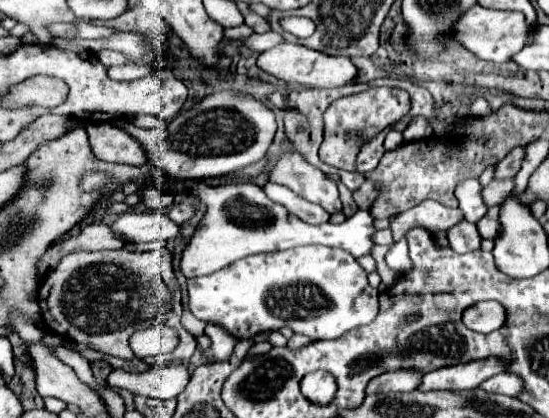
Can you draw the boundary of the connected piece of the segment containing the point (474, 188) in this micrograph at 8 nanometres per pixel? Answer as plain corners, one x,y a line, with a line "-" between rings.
468,178
462,180
456,186
456,198
460,202
460,210
464,212
464,218
476,224
480,218
486,216
488,206
482,198
482,184
478,178

